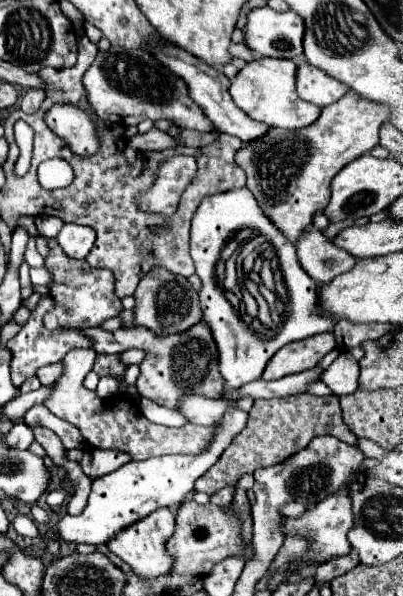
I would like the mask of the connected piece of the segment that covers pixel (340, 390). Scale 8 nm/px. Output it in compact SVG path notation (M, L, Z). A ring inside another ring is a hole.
M341 352L339 358L321 374L321 380L335 396L353 394L359 388L359 362L349 352Z

